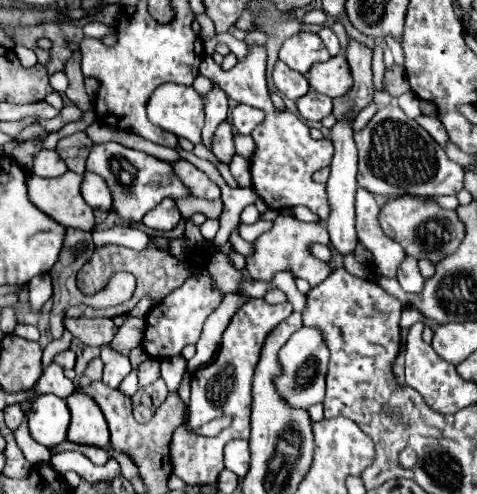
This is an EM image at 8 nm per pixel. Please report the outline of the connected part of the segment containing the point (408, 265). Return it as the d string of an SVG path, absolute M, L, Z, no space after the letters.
M410 255L404 257L400 269L398 269L398 281L402 285L404 291L408 293L418 293L422 289L422 283L424 283L424 277L420 275L418 271L418 265L416 265L416 259L412 259Z

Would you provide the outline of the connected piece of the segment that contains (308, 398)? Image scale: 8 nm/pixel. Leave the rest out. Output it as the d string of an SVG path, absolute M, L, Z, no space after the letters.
M300 327L280 349L280 363L284 367L280 379L278 379L278 391L284 395L284 399L294 407L310 407L312 403L318 403L324 399L326 389L326 371L328 371L330 351L322 337L322 331L318 327Z

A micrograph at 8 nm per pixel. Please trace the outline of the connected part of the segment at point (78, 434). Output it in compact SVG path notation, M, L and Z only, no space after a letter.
M74 391L66 399L66 403L72 415L72 421L68 427L68 441L108 447L110 433L108 433L108 425L100 407L88 395L78 391Z

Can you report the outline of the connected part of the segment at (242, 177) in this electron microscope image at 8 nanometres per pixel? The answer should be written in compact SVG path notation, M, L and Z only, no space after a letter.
M235 154L229 167L233 177L238 181L241 188L251 185L250 162L248 159Z

